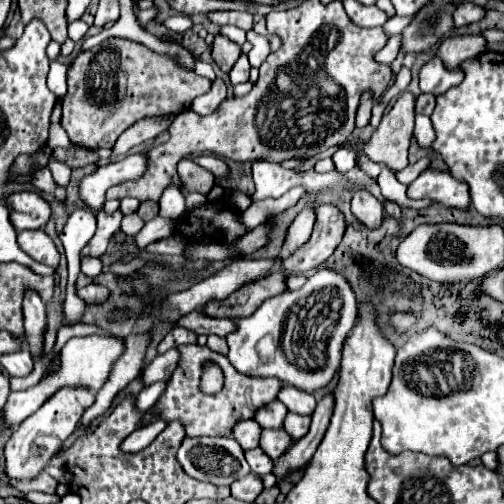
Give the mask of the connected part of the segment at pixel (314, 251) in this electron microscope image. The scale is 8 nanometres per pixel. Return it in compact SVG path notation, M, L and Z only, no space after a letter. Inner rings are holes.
M322 204L316 208L316 224L312 238L298 250L294 252L288 260L282 262L284 270L290 272L308 272L320 268L332 256L336 246L340 244L346 228L344 214L334 206L334 204Z

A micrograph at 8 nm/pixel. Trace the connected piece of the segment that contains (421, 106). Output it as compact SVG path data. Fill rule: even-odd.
M420 94L418 96L418 102L416 102L416 114L426 114L430 116L432 110L434 110L434 104L436 102L436 96L434 94Z

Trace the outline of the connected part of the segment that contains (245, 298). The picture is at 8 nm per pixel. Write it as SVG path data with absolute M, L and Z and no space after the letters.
M274 272L268 278L258 280L256 284L248 284L248 286L240 288L240 292L234 292L232 296L228 296L222 302L206 304L202 314L210 316L210 318L230 318L230 320L248 318L264 300L268 300L284 290L286 290L284 274Z

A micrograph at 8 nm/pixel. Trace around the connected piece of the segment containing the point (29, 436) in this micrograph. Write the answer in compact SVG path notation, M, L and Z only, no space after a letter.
M62 388L48 402L44 402L32 416L28 416L10 436L4 456L6 456L6 476L8 478L34 478L44 466L50 464L56 452L62 450L64 440L74 432L84 410L94 404L94 394L88 388Z

